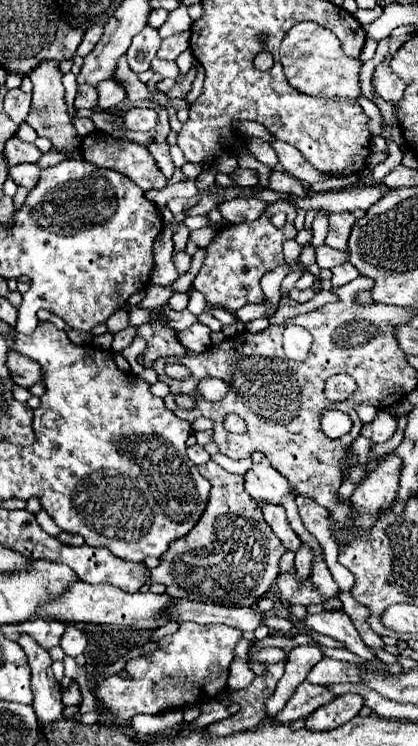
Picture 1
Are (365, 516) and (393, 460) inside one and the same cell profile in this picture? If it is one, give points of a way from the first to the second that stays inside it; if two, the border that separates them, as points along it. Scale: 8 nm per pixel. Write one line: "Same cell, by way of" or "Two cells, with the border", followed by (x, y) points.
Same cell, by way of (385, 486), (383, 475)

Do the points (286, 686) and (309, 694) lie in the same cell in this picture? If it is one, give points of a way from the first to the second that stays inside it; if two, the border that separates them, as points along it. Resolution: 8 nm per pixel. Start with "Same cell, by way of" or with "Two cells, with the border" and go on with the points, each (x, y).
Two cells, with the border (274, 721), (275, 716), (283, 710), (288, 699), (291, 699), (292, 695), (295, 694), (300, 683), (306, 680)

